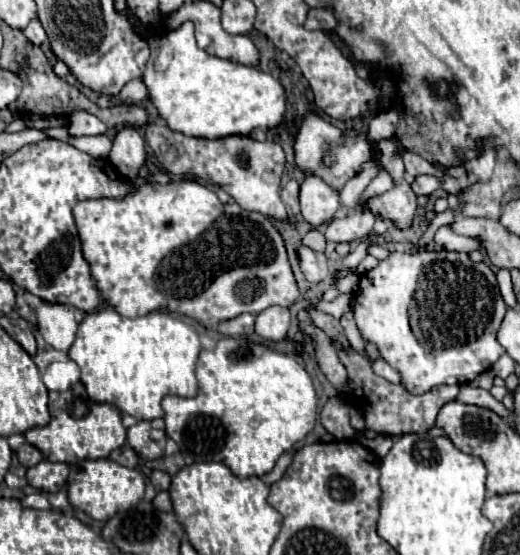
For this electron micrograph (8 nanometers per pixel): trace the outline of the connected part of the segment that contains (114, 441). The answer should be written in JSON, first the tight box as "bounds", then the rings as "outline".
{"bounds":[24,383,126,465],"outline":[[[76,383],[70,391],[60,393],[56,401],[48,403],[48,407],[52,421],[44,427],[34,427],[24,433],[26,441],[38,447],[48,461],[60,461],[72,465],[82,459],[102,459],[126,443],[126,427],[122,425],[122,411],[116,409],[114,405],[92,401],[86,395],[82,383]]]}

